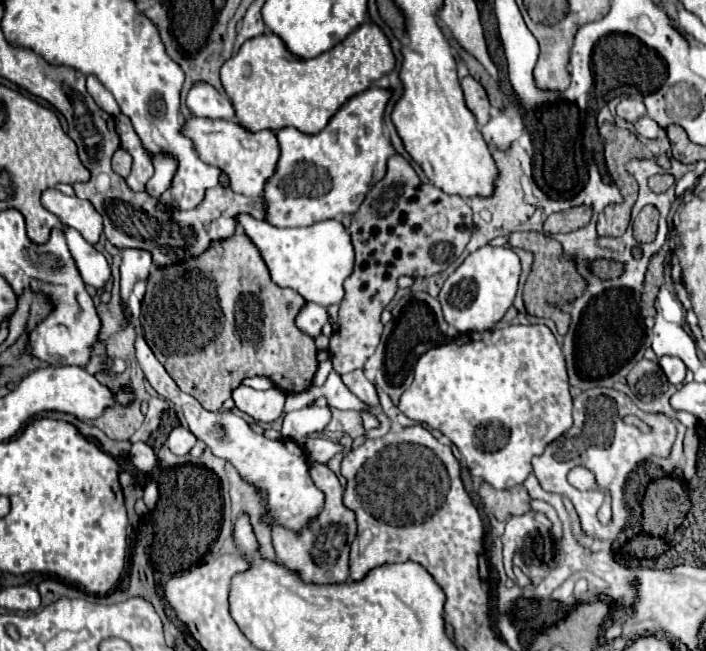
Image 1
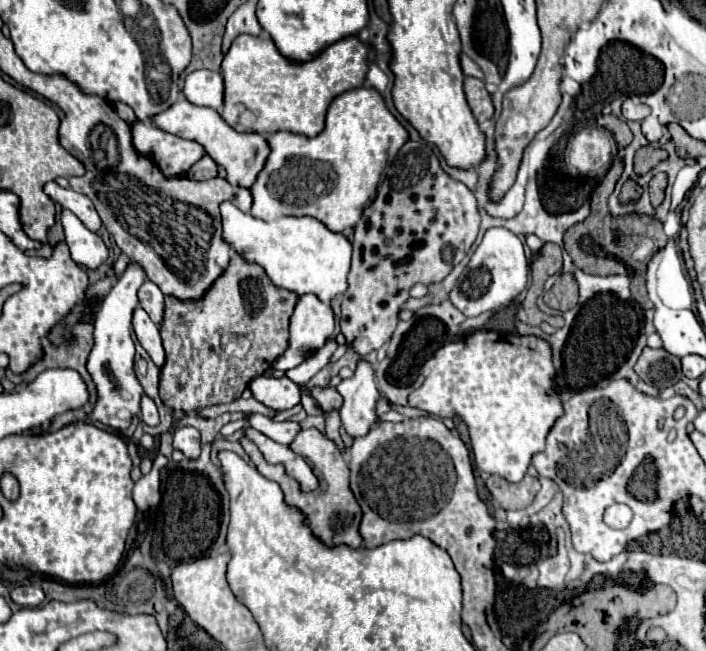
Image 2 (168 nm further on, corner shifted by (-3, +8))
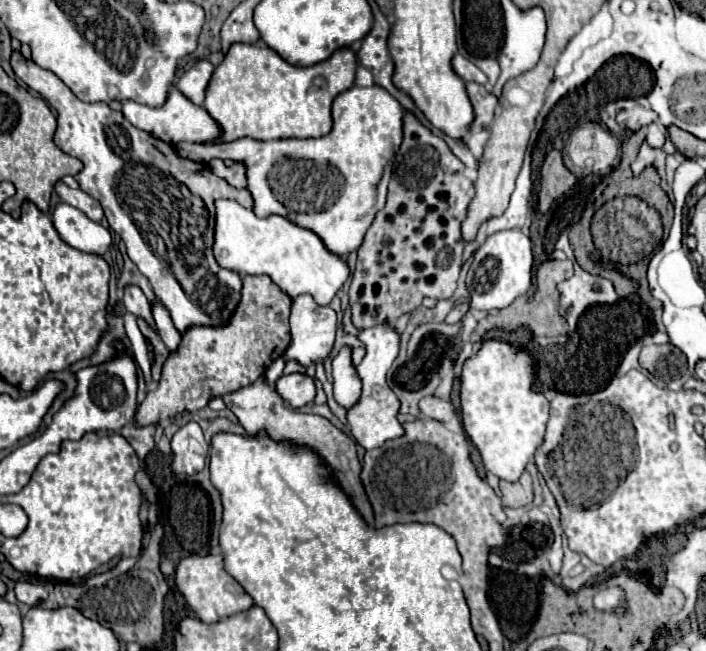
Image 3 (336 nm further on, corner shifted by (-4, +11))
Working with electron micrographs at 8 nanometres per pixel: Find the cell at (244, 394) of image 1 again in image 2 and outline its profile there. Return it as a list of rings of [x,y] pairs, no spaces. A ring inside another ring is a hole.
[[[255,377],[251,381],[251,391],[257,401],[263,405],[275,409],[275,411],[285,411],[301,403],[301,387],[293,383],[289,377]]]

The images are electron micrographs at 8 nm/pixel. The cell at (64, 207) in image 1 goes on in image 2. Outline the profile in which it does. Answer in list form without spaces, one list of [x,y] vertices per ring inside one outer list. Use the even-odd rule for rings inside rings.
[[[49,181],[49,183],[45,185],[45,193],[47,193],[55,203],[59,203],[63,209],[73,211],[73,213],[85,223],[87,229],[99,231],[101,219],[99,219],[99,215],[97,215],[97,211],[95,211],[95,207],[93,207],[93,203],[91,203],[89,197],[85,197],[85,195],[81,195],[81,193],[75,193],[73,189],[63,189],[63,187],[59,187],[55,181]]]

